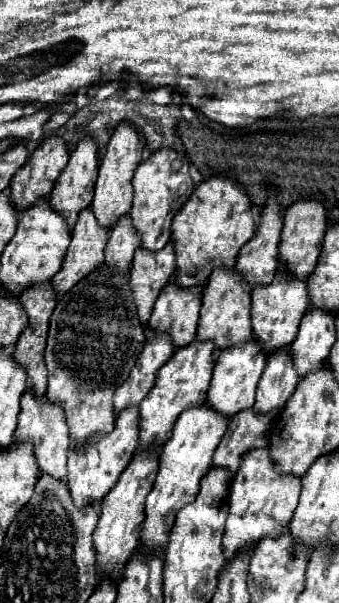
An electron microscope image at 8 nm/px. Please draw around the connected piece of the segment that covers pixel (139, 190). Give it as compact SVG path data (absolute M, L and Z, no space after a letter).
M159 148L143 160L133 176L133 206L131 218L133 226L141 234L141 246L149 250L159 250L171 240L171 220L175 212L185 204L187 196L193 192L195 184L189 176L189 162L185 154L173 148Z

